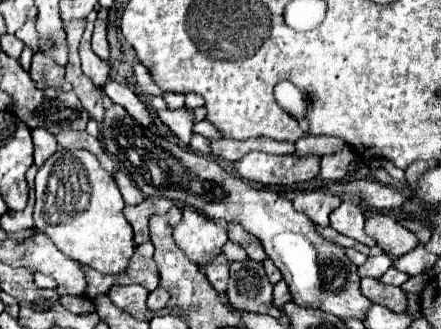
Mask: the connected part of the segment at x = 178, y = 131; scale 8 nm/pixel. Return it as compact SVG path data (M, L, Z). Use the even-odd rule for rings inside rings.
M185 107L183 109L177 109L177 111L159 111L157 117L173 131L175 137L179 137L183 143L189 143L191 135L193 135L193 111L187 111Z

